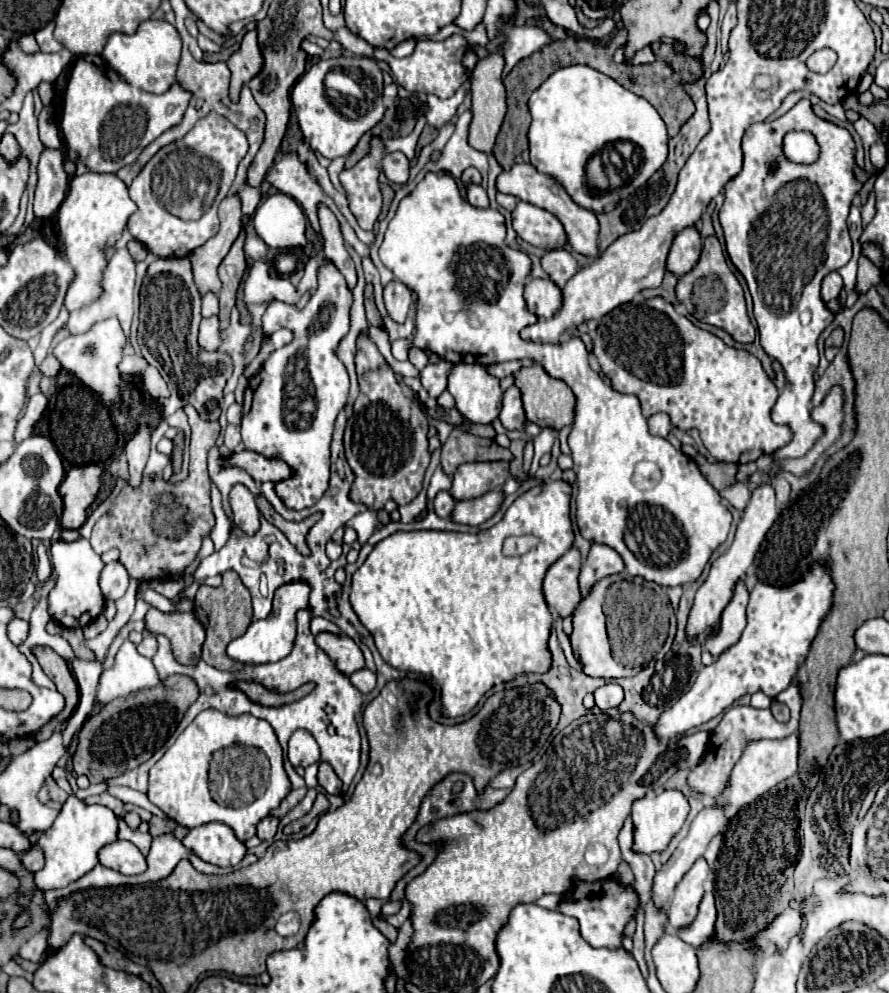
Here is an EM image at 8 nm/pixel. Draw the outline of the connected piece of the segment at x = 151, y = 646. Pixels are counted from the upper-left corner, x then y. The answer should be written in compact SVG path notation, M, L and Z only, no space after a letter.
M146 634L146 636L144 636L144 640L138 644L138 650L140 650L140 654L142 654L142 656L152 658L152 656L156 654L156 650L158 650L156 636L154 636L154 634Z

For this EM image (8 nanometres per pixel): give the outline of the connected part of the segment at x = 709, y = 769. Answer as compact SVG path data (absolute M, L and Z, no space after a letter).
M796 680L776 696L780 702L788 704L790 708L790 720L788 722L778 722L770 708L766 710L756 710L752 706L730 706L722 718L722 722L718 724L718 728L710 734L710 744L706 748L706 754L702 758L702 762L690 772L688 776L688 784L692 786L692 790L704 794L704 796L710 796L714 798L716 794L720 794L720 790L728 784L728 778L730 778L730 772L734 768L734 764L740 760L742 752L744 752L744 746L748 742L754 742L754 740L782 740L794 732L798 732L798 718L800 718L800 706L802 706L802 696L798 692L798 684Z

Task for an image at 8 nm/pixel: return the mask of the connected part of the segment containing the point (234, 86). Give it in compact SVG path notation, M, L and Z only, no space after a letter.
M256 30L246 32L242 46L238 52L234 52L228 58L228 68L232 72L232 82L230 82L230 98L232 102L238 102L240 98L240 90L244 84L248 84L264 66L264 58L258 46L258 38L256 38Z

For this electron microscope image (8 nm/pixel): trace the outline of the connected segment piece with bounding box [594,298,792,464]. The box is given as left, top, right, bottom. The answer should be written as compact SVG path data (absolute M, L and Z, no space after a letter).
M650 298L642 304L628 302L606 314L598 324L594 338L594 356L598 358L602 372L612 382L612 388L616 392L638 396L642 414L646 418L658 412L666 412L672 426L676 426L678 430L700 430L704 446L718 462L748 464L758 460L762 454L776 452L792 440L790 426L774 424L770 418L778 390L764 372L762 362L754 354L730 348L714 334L694 326L664 298Z

